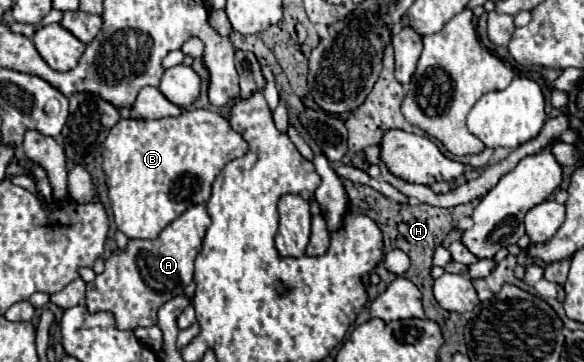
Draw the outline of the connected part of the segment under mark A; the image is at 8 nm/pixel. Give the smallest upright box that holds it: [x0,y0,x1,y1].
[87,206,211,330]

